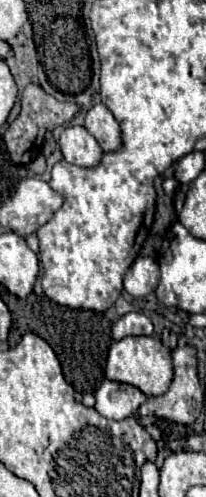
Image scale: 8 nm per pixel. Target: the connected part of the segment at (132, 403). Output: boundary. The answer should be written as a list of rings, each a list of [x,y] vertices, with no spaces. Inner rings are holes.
[[[105,379],[95,393],[95,409],[107,419],[125,419],[137,413],[139,405],[147,401],[147,397],[133,385],[109,381]]]

